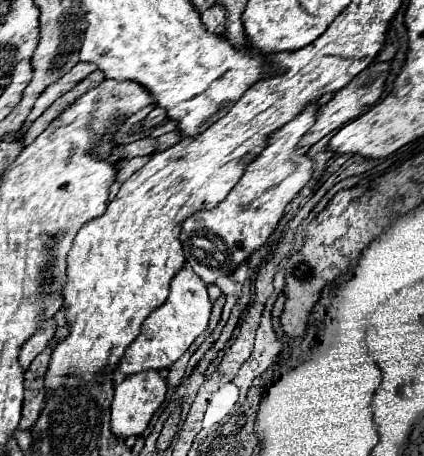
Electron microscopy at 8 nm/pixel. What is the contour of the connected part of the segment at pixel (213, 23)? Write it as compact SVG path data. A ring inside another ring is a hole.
M213 5L211 9L207 9L205 13L201 13L201 21L207 25L207 29L215 35L221 35L225 31L225 21L227 21L227 15L225 15L225 9L221 5Z

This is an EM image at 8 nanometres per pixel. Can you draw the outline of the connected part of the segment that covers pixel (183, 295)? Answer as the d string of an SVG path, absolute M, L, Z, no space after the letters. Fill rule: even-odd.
M189 267L181 269L171 281L171 293L165 305L155 309L151 317L145 319L141 335L129 345L119 369L123 375L133 375L141 371L161 371L169 369L189 347L191 343L207 329L211 315L211 301L201 277L197 277Z

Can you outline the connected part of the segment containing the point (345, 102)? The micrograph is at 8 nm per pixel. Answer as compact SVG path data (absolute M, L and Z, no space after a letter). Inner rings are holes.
M371 63L369 67L365 67L349 85L345 85L341 91L337 91L331 101L327 101L325 105L321 105L317 109L317 121L315 121L315 125L301 137L301 141L297 143L297 147L311 147L311 145L315 145L327 133L343 127L347 121L351 121L351 119L359 117L361 113L365 113L367 109L371 109L381 99L387 73L389 73L389 63Z

